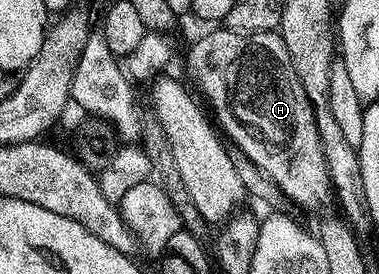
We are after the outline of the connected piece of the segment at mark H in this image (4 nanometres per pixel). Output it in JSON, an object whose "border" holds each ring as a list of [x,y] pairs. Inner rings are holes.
{"border":[[[215,27],[212,33],[207,33],[204,37],[199,37],[195,41],[195,46],[191,49],[191,69],[195,72],[195,77],[199,80],[199,85],[203,88],[205,96],[211,100],[211,105],[219,113],[224,113],[227,117],[232,117],[235,121],[240,121],[247,129],[252,129],[255,133],[260,133],[269,144],[275,145],[275,149],[250,149],[246,150],[248,159],[254,165],[258,165],[268,178],[271,177],[279,184],[280,189],[288,193],[293,200],[299,205],[311,205],[314,201],[319,201],[323,197],[323,192],[328,192],[329,182],[327,180],[327,164],[325,163],[325,155],[321,151],[321,143],[319,142],[319,132],[317,131],[317,123],[315,122],[315,107],[311,104],[309,98],[305,95],[305,87],[301,83],[301,79],[297,79],[297,71],[293,67],[293,63],[289,59],[289,51],[285,47],[283,38],[278,32],[269,33],[234,33],[233,30],[226,27]]]}

